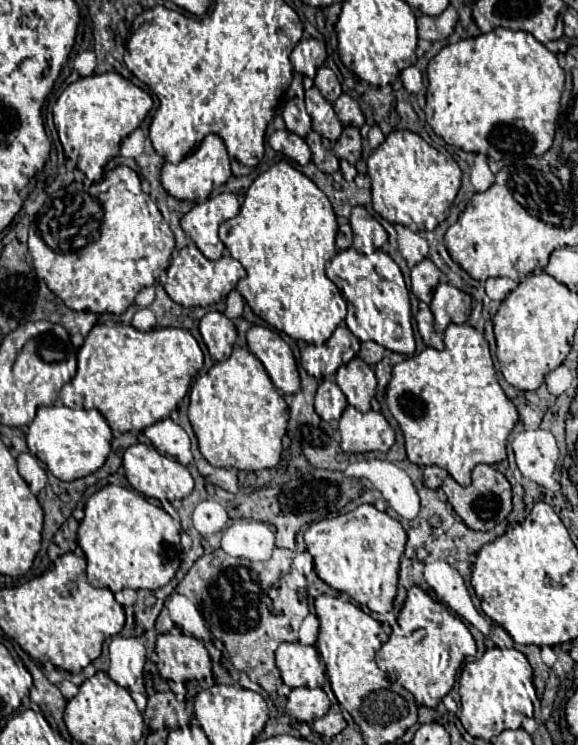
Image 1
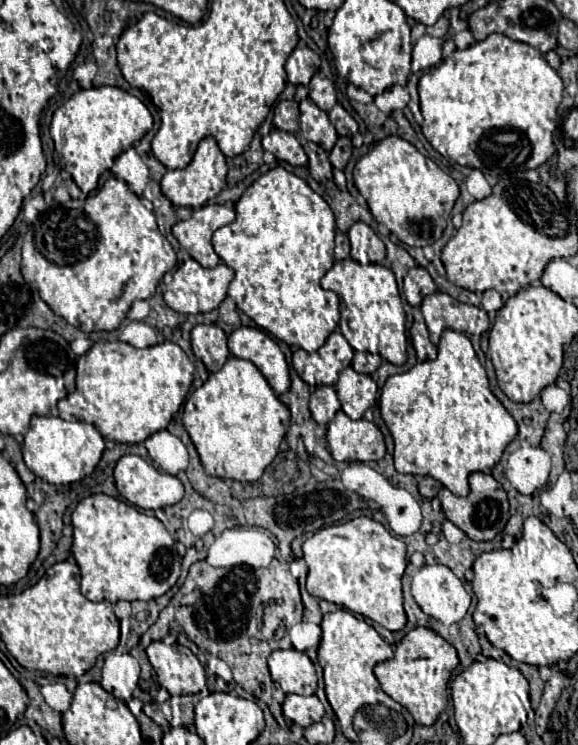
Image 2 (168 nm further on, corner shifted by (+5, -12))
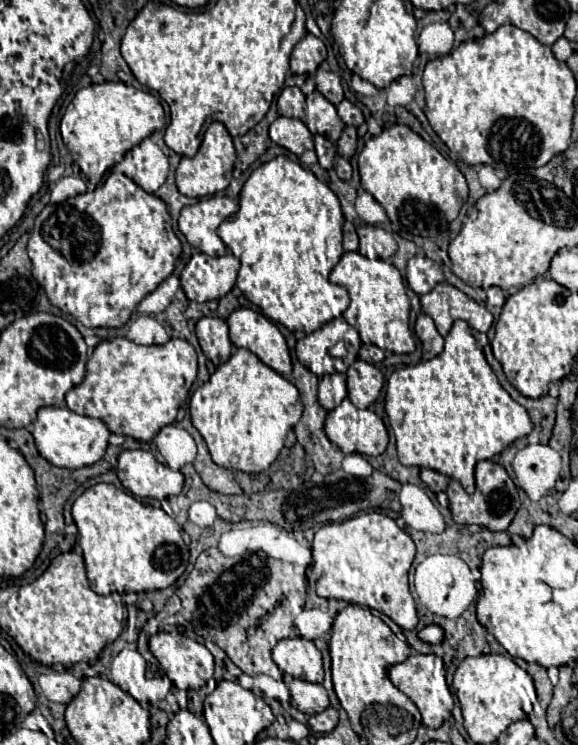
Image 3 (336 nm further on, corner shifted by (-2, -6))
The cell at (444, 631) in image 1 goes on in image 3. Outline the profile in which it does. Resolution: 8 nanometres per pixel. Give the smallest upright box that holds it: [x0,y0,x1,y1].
[390,654,454,728]

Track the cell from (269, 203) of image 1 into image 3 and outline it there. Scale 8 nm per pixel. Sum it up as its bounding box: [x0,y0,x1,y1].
[218,156,348,334]

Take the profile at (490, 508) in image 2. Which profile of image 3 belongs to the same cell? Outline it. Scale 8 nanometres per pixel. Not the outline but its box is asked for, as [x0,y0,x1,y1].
[446,460,520,532]

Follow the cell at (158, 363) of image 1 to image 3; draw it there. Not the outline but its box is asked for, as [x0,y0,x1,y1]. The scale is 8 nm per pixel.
[66,338,198,442]

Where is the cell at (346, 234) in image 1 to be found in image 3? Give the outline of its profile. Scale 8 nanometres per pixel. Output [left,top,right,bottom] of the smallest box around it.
[344,222,358,250]

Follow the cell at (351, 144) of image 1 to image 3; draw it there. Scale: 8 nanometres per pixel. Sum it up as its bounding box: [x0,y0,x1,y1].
[336,126,358,158]

